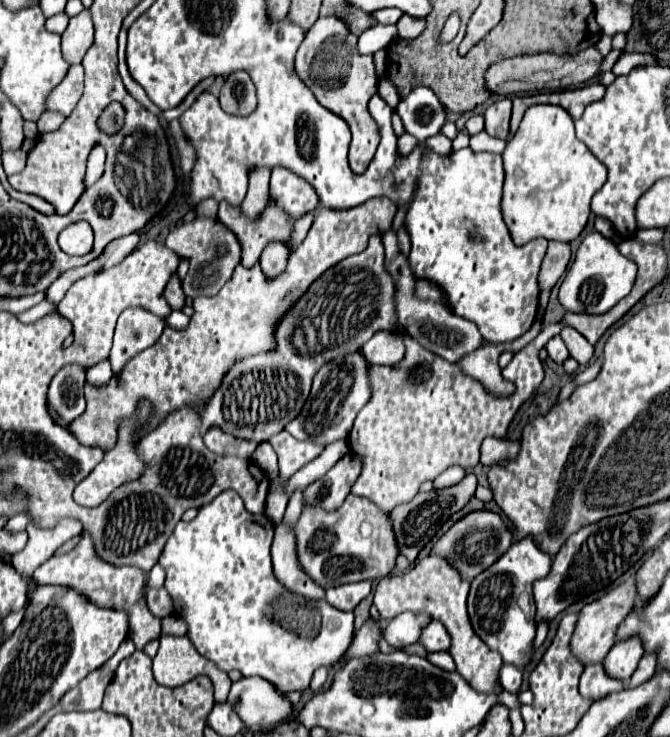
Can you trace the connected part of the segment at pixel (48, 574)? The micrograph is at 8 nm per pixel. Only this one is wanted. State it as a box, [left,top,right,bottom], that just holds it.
[31,530,161,650]

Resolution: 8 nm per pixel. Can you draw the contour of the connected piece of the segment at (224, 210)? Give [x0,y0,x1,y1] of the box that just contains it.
[217,200,295,268]

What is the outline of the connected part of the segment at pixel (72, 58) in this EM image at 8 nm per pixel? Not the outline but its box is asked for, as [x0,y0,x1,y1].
[61,10,93,64]

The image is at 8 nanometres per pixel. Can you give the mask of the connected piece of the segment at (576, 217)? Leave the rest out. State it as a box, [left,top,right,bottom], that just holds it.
[503,106,607,246]

